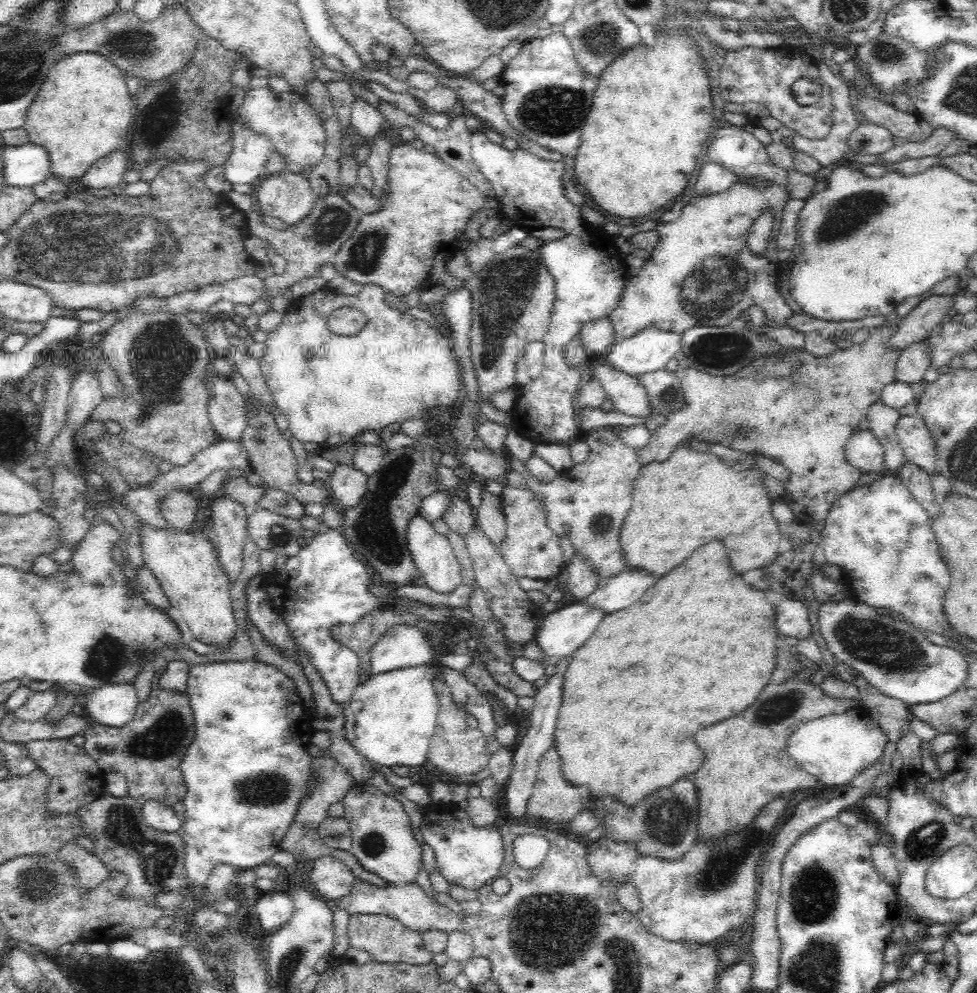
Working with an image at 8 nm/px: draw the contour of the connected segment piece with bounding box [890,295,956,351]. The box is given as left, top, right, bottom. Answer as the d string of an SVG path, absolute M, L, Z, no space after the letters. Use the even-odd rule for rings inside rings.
M930 295L928 299L922 300L895 328L890 347L902 351L928 338L931 331L940 326L944 317L954 308L954 300L955 295Z

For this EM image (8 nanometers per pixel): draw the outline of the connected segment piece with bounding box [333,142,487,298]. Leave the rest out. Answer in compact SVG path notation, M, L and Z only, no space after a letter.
M405 142L394 146L389 161L388 197L381 198L378 212L362 215L352 236L340 247L333 261L338 274L363 285L379 284L385 292L392 292L398 298L414 288L424 290L434 284L444 284L449 290L462 286L464 281L454 279L446 271L445 264L459 251L456 236L465 232L466 222L476 210L485 210L487 197L457 170L444 164L432 150L420 144Z

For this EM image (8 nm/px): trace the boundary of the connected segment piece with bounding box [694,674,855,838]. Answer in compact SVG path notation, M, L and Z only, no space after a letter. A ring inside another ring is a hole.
M800 674L786 680L772 682L768 684L758 700L752 704L752 708L744 710L742 714L728 718L724 722L716 722L712 726L706 726L698 732L698 746L704 750L704 764L694 772L694 784L698 786L698 800L700 800L700 838L714 838L728 834L730 830L742 830L744 824L750 824L758 810L766 806L770 800L780 798L786 792L794 790L804 790L804 788L814 788L816 778L800 770L800 766L790 758L790 756L780 756L786 754L786 742L790 734L802 726L798 722L802 720L814 720L823 716L844 714L855 708L855 701L833 697L825 693L820 685L814 684L809 677Z

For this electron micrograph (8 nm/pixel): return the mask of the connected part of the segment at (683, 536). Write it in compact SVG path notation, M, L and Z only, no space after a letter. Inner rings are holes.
M689 444L678 447L664 462L643 466L634 481L632 506L620 535L627 568L641 568L662 576L712 540L724 540L732 570L738 574L770 564L779 555L781 533L771 512L772 501L767 497L768 490L763 481L765 475L759 468L732 470L721 457L709 451L698 452Z

